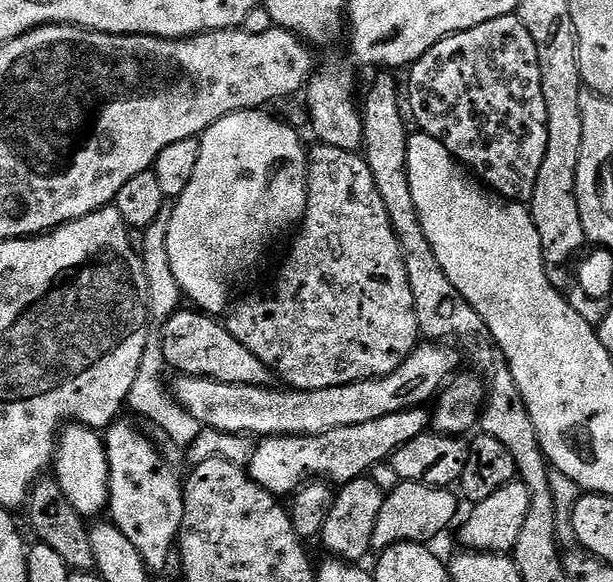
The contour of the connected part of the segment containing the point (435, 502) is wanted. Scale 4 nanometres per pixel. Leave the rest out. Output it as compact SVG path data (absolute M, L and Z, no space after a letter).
M400 482L384 495L382 512L374 520L372 550L379 552L399 542L435 543L435 538L456 518L458 498L451 489L428 486L425 482Z

